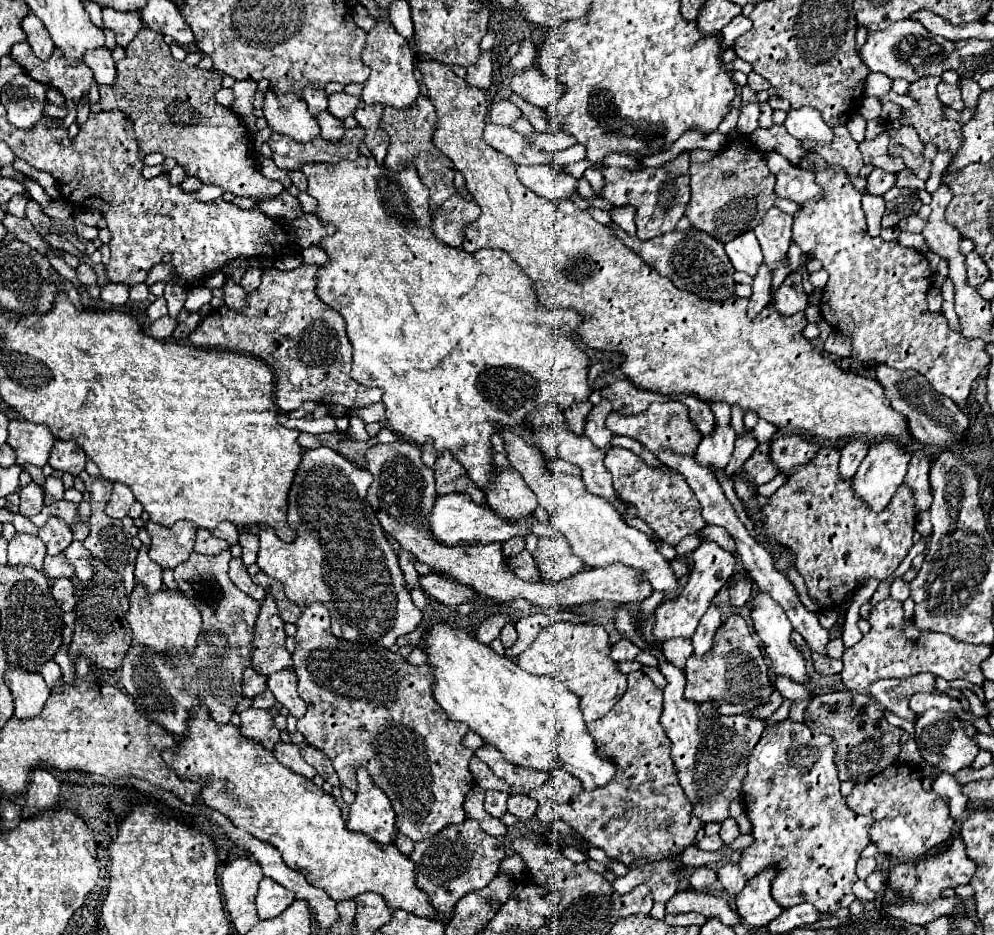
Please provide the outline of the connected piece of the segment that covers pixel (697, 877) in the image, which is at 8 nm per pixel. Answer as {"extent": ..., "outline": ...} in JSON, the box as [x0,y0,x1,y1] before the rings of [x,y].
{"extent":[690,867,718,889],"outline":[[[698,867],[692,877],[690,877],[690,885],[692,889],[706,889],[710,883],[714,883],[718,879],[718,875],[712,869],[706,867]]]}

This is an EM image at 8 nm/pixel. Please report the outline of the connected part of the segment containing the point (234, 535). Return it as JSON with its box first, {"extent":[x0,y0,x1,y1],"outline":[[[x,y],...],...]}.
{"extent":[212,521,238,545],"outline":[[[228,521],[220,523],[212,533],[214,533],[216,537],[220,537],[220,539],[228,541],[228,545],[238,543],[238,527],[236,527],[236,525],[232,525],[232,523],[228,523]]]}

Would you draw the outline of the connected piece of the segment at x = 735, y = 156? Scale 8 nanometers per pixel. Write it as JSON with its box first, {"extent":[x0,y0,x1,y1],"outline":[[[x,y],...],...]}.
{"extent":[686,135,778,243],"outline":[[[728,135],[728,143],[714,159],[708,163],[690,165],[692,199],[686,207],[686,217],[690,223],[722,243],[732,241],[732,237],[738,237],[740,233],[752,231],[778,199],[774,193],[776,177],[768,169],[764,153],[756,147],[754,141],[750,141],[750,137],[740,141],[730,137],[734,135]]]}

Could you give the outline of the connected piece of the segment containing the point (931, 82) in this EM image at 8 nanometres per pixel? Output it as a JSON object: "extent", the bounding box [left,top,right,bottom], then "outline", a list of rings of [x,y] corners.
{"extent":[886,75,964,157],"outline":[[[928,75],[928,77],[920,77],[918,81],[910,83],[906,95],[910,95],[918,105],[914,109],[902,111],[900,119],[886,123],[886,129],[900,129],[904,125],[910,125],[910,127],[914,127],[918,131],[918,137],[920,137],[922,145],[934,145],[938,151],[948,151],[954,157],[958,153],[956,149],[960,149],[962,141],[964,141],[962,125],[958,121],[950,121],[950,119],[944,117],[944,103],[938,99],[938,93],[936,93],[936,87],[938,87],[940,81],[942,81],[940,77]]]}

